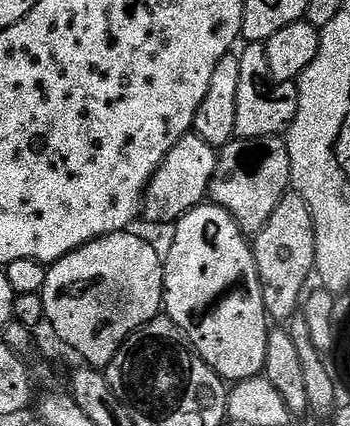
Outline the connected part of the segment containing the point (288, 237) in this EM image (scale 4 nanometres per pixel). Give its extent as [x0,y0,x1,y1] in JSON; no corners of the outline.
[253,191,315,323]

